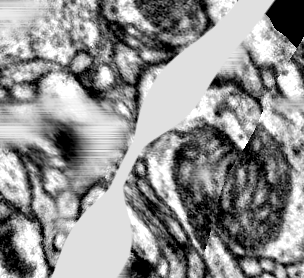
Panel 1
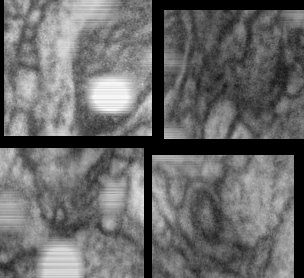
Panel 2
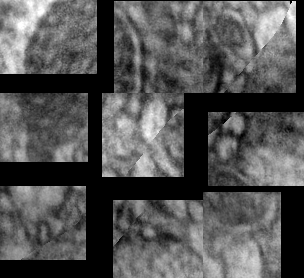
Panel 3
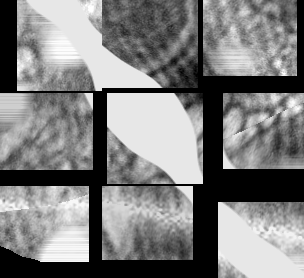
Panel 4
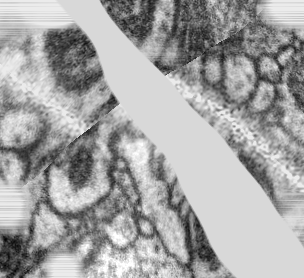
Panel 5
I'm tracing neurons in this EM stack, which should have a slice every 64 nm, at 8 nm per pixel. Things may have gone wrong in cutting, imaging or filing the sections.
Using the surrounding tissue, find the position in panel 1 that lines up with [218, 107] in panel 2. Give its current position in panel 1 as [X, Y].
[148, 240]

